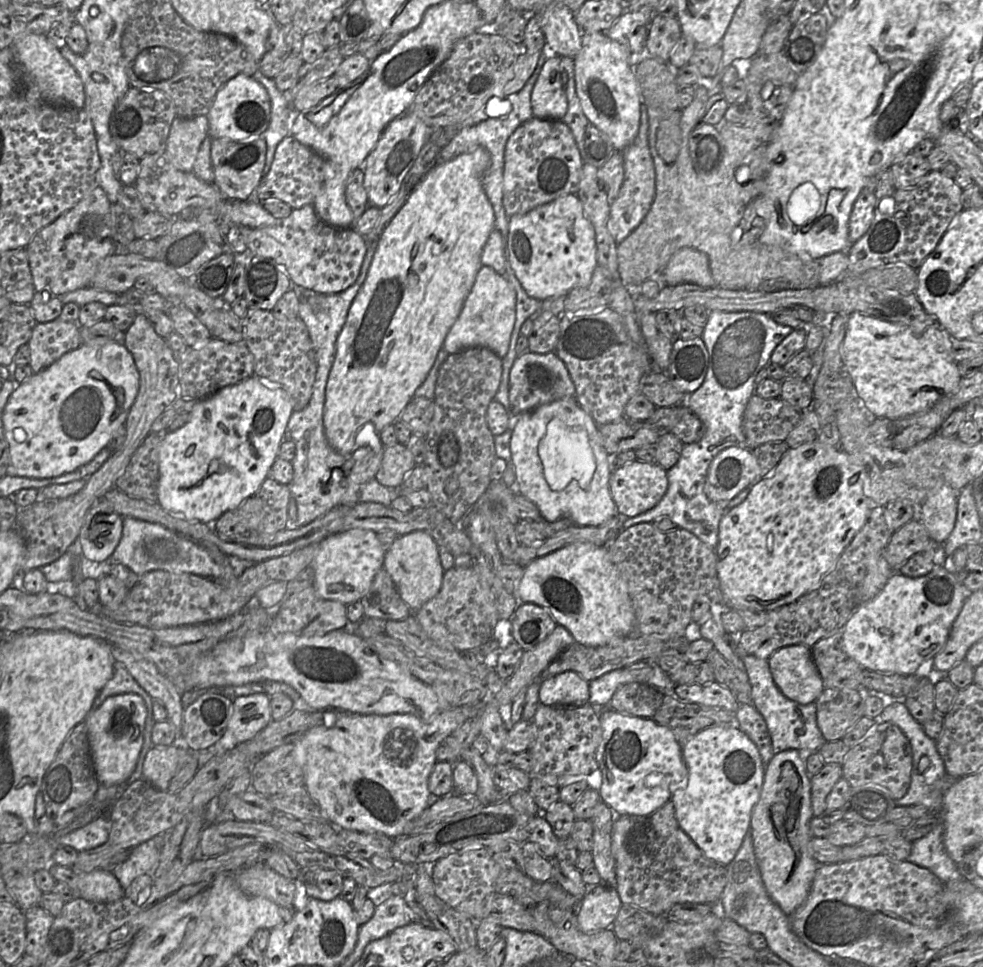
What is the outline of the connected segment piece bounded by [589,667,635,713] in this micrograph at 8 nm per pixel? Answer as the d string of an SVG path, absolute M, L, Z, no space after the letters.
M626 668L608 672L589 682L589 703L600 713L604 707L608 707L615 691L622 685L635 682L634 676Z

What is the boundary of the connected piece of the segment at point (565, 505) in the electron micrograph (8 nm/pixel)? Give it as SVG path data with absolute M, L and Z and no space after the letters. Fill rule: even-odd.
M564 398L517 416L511 423L511 464L515 470L515 489L533 502L548 522L569 519L577 526L599 527L617 513L610 492L611 455L603 446L598 424L579 406L575 398Z

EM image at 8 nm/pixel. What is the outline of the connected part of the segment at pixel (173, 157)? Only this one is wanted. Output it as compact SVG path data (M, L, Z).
M207 116L177 117L173 120L165 153L175 168L193 172L193 165L202 142L208 136Z

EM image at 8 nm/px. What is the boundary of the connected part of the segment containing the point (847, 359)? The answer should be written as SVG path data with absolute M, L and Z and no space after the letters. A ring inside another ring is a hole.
M853 312L848 317L842 343L844 368L851 375L858 395L877 418L898 419L921 413L943 396L956 391L962 378L958 370L958 362L952 355L949 336L950 334L938 324L927 328L913 328L861 312Z

